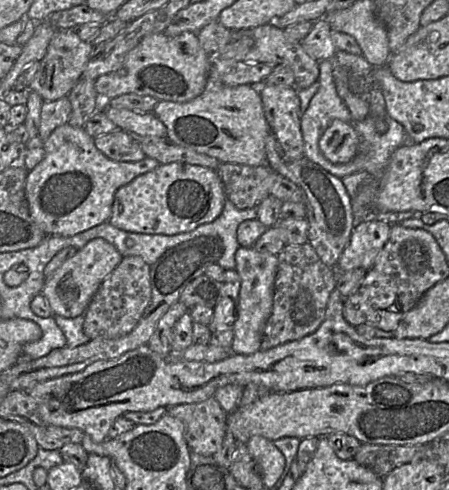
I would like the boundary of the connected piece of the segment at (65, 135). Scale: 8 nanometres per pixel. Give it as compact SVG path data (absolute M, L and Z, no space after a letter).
M68 123L54 129L43 141L42 146L45 155L38 165L28 171L25 196L32 220L47 236L74 236L108 222L111 217L115 192L136 177L160 165L157 160L149 157L136 162L113 161L97 149L94 138L88 135L83 127L73 127Z

